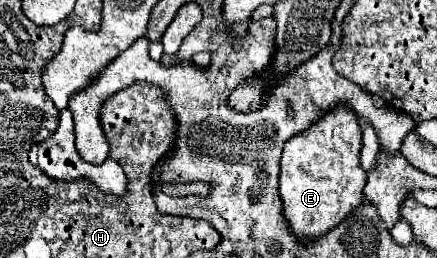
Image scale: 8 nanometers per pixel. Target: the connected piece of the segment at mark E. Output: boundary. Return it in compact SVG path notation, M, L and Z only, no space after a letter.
M338 104L332 110L328 110L320 120L310 124L300 134L292 136L282 150L280 160L280 198L284 204L284 216L290 224L290 230L302 240L302 238L318 238L332 228L336 228L346 214L360 206L364 200L364 184L366 184L366 172L360 166L360 148L362 148L362 128L354 114L354 110L346 104Z

